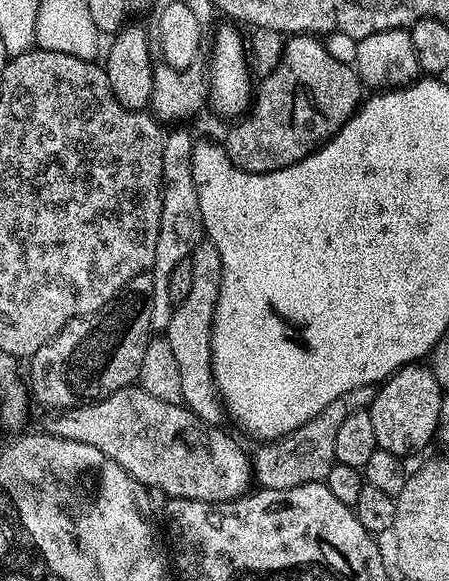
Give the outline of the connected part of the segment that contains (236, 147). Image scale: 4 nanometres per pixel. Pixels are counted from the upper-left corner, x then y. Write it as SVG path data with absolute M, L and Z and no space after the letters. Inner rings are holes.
M290 35L283 44L281 60L271 74L258 82L261 83L258 87L256 84L249 110L234 122L237 124L223 138L227 157L231 157L236 167L251 173L267 173L295 165L336 135L338 129L356 113L363 102L363 84L356 70L348 63L335 61L335 57L327 53L324 42L318 36Z

